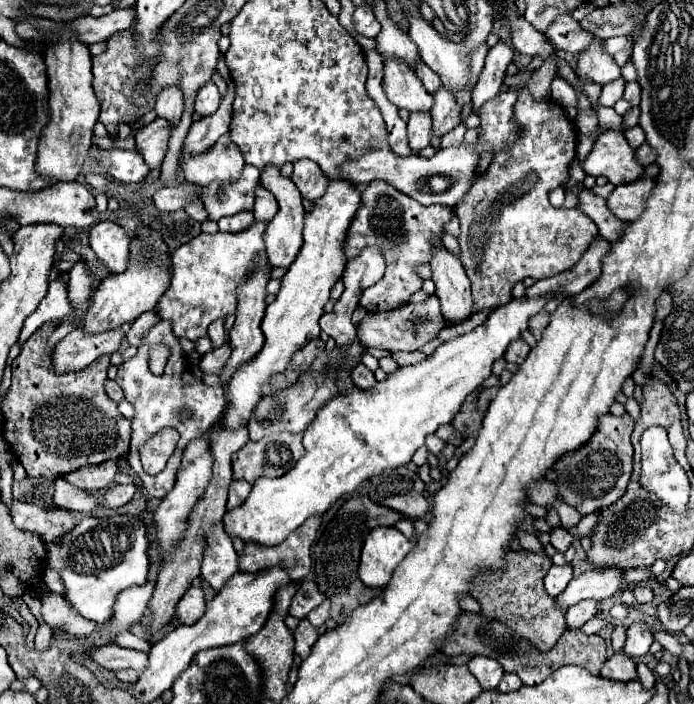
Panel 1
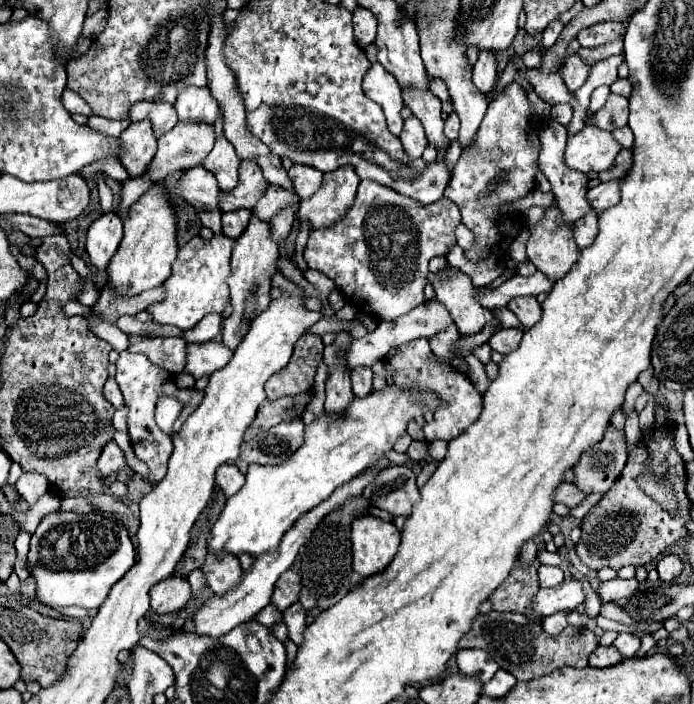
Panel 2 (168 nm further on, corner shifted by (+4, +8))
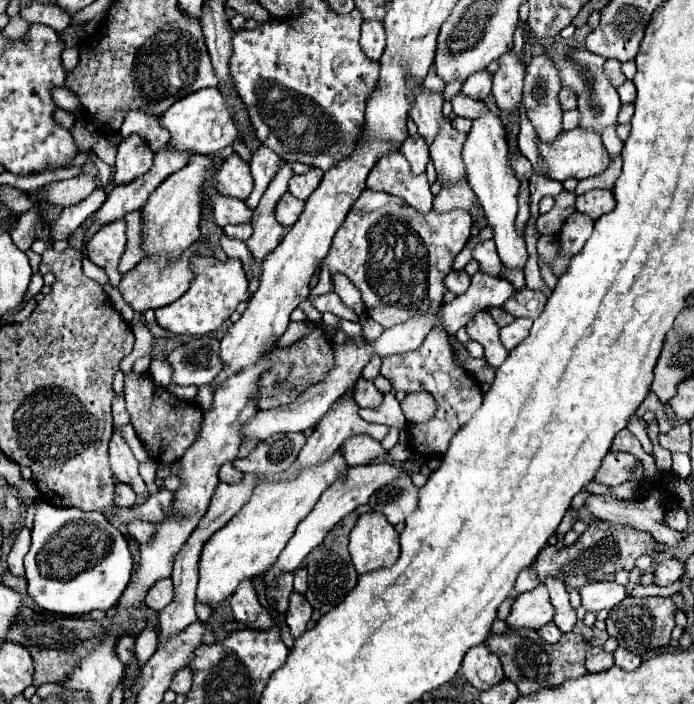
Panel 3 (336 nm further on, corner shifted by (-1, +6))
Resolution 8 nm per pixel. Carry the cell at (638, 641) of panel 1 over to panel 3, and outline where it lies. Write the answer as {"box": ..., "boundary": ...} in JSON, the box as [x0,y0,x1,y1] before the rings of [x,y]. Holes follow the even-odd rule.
{"box":[613,647,641,671],"boundary":[[[617,647],[617,651],[613,655],[615,655],[615,665],[623,667],[627,671],[633,671],[633,669],[637,669],[641,665],[641,657],[627,651],[627,649],[623,649],[623,647]]]}

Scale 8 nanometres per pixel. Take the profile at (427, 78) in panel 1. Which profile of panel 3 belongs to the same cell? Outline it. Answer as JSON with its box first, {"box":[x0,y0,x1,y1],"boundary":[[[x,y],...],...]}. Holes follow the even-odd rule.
{"box":[451,93,483,119],"boundary":[[[457,93],[455,97],[451,97],[451,105],[453,105],[453,111],[455,115],[461,115],[461,117],[469,117],[469,119],[475,119],[479,117],[479,113],[483,113],[483,103],[471,99],[471,97],[465,97],[463,93]]]}

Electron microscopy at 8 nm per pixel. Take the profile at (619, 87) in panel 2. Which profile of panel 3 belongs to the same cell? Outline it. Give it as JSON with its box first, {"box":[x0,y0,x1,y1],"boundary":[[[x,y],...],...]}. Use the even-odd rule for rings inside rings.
{"box":[617,81,637,103],"boundary":[[[625,81],[621,87],[617,87],[617,91],[619,91],[619,97],[621,97],[621,103],[633,103],[635,101],[637,89],[635,89],[633,81]]]}

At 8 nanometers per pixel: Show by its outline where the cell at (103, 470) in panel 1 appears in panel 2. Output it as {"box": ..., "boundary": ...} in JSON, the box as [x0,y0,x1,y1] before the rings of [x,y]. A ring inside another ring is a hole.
{"box":[98,441,126,477],"boundary":[[[108,441],[98,459],[98,471],[104,477],[110,477],[110,475],[116,475],[118,471],[122,471],[124,467],[126,467],[126,459],[124,459],[122,449],[116,445],[116,441]]]}

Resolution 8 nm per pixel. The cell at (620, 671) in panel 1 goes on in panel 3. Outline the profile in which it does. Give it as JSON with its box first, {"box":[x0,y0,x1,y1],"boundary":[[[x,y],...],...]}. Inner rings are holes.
{"box":[587,647,615,673],"boundary":[[[591,647],[587,651],[587,671],[589,673],[601,673],[601,671],[607,671],[609,667],[615,665],[615,659],[613,659],[613,653],[607,653],[605,649],[601,647]]]}

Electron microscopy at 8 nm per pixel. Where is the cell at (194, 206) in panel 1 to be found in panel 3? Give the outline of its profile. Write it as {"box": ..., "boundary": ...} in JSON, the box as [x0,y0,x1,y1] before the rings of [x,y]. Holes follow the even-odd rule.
{"box":[219,233,251,271],"boundary":[[[221,233],[221,239],[219,239],[223,251],[227,253],[227,257],[235,257],[235,259],[241,259],[245,271],[247,271],[247,265],[251,265],[251,253],[247,249],[247,245],[243,241],[237,241],[237,239],[231,239],[227,237],[225,233]]]}

